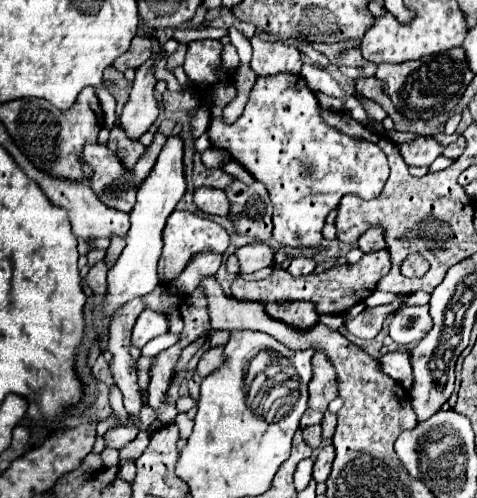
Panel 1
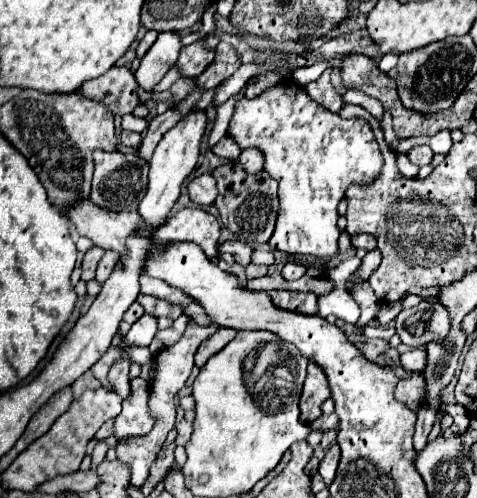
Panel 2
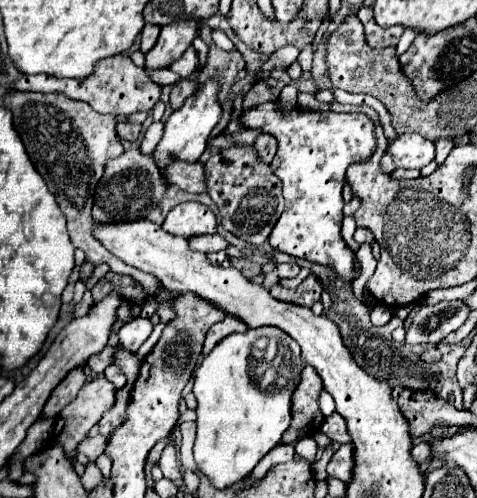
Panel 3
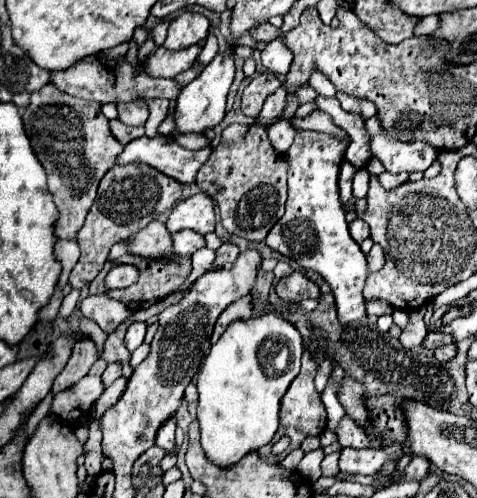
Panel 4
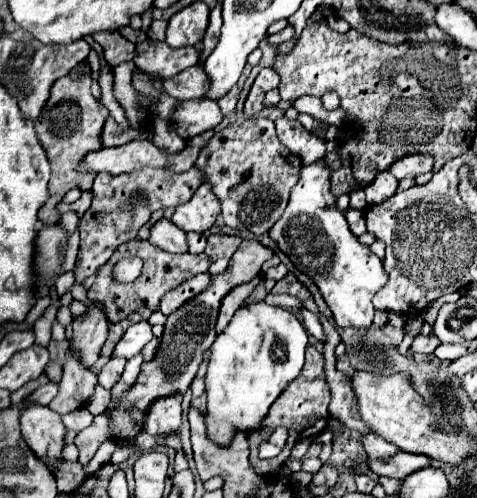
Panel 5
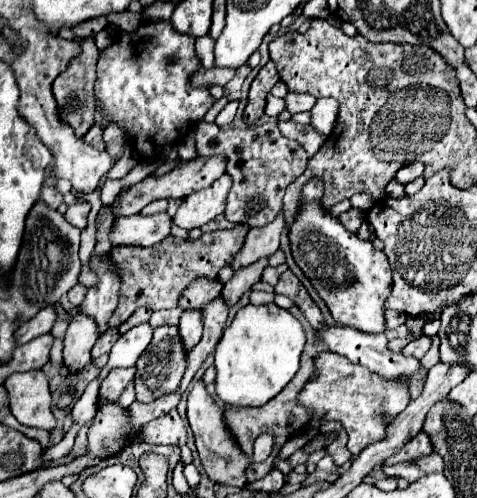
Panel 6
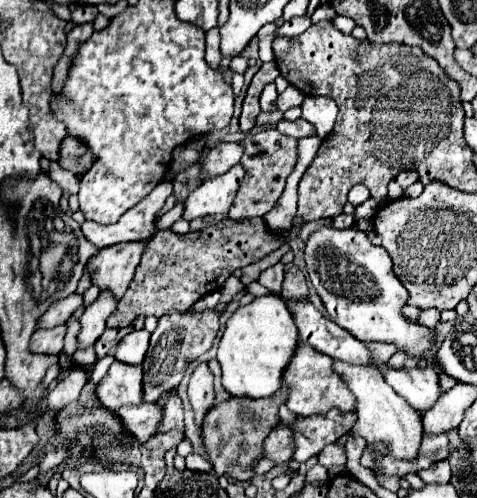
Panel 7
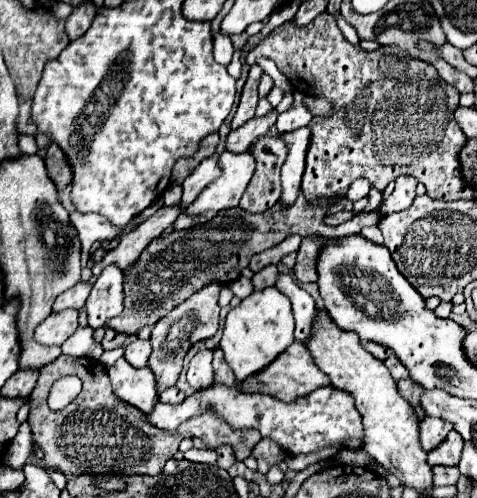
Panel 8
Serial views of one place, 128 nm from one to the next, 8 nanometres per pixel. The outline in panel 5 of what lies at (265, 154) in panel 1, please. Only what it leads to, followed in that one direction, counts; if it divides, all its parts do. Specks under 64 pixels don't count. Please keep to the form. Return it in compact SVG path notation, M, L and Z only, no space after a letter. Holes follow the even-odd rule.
M144 40L136 46L134 64L136 68L142 68L148 76L154 78L170 78L178 72L186 70L188 66L194 66L198 62L198 52L194 46L184 48L170 48L166 42L152 42ZM324 160L302 166L300 180L290 192L284 216L268 234L290 260L296 260L298 270L316 282L338 326L372 326L372 296L386 282L384 266L368 246L362 246L358 238L352 236L344 212L338 212L336 196L330 190L330 170Z

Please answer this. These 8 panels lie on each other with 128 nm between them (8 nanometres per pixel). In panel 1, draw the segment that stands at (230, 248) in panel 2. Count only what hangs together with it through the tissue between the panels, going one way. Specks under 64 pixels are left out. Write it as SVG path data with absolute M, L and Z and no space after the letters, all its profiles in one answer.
M252 242L248 246L242 246L236 256L240 260L240 272L256 272L266 266L274 266L274 250L266 246L264 242Z

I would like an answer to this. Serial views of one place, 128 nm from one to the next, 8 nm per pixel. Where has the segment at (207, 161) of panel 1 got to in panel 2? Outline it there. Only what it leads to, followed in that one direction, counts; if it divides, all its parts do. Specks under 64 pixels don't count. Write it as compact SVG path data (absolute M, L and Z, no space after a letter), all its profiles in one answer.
M224 136L216 146L212 146L212 152L214 152L216 156L220 156L220 158L236 160L236 158L240 156L240 152L242 152L242 150L238 150L238 148L236 148L236 142L232 142L232 140L228 140L228 138Z

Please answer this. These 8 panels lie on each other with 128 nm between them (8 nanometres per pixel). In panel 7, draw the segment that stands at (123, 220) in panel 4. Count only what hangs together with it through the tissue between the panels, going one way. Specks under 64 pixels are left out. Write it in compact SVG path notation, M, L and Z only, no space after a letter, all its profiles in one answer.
M218 144L210 148L208 154L202 158L200 178L208 180L208 178L228 172L234 164L240 162L240 154L242 154L240 144Z

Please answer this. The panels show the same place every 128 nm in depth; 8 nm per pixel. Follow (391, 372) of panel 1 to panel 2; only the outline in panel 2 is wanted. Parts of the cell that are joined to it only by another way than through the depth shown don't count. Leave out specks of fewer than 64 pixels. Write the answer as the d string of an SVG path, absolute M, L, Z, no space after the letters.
M424 348L402 352L400 364L404 372L422 372L424 370Z

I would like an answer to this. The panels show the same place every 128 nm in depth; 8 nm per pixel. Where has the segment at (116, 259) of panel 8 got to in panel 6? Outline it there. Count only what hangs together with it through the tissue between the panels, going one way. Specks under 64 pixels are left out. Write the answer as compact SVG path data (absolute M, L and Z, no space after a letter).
M104 256L100 262L90 262L90 268L98 276L98 284L86 292L86 298L78 306L78 312L94 318L98 334L104 334L108 328L108 320L118 304L120 278L108 256Z

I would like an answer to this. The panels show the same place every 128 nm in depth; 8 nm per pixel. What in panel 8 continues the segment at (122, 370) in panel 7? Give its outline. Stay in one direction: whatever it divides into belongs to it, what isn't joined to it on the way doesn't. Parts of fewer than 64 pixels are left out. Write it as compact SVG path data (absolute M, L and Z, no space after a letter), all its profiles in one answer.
M124 357L118 358L116 364L108 370L114 394L126 404L136 406L144 414L152 412L152 404L156 404L156 380L148 366L132 368Z

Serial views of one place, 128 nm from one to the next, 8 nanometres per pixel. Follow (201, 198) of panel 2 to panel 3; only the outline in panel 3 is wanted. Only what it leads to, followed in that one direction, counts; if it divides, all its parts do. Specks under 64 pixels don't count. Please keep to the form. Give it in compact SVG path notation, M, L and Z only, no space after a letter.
M172 162L168 166L168 180L178 188L192 192L192 194L206 194L206 178L204 168L200 162L196 164L180 164Z

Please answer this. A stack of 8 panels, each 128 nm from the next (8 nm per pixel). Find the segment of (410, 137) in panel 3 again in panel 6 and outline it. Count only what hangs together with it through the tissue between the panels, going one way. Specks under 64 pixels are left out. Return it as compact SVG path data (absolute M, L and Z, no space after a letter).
M412 162L412 164L404 166L404 168L400 168L394 178L396 178L400 184L408 184L408 182L416 180L418 176L422 176L422 172L424 172L424 164L422 164L422 162Z

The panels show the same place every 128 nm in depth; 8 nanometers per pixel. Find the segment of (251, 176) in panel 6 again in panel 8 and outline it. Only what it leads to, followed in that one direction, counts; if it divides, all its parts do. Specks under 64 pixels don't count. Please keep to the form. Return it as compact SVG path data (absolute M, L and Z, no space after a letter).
M262 136L252 144L250 154L256 160L256 170L238 206L256 214L266 212L280 200L280 168L286 162L288 146L282 136Z

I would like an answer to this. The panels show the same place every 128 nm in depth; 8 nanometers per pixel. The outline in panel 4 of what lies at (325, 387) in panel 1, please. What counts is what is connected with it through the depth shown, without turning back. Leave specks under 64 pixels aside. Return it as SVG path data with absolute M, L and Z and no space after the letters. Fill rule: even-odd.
M304 354L304 356L302 356L302 370L300 370L300 374L294 378L294 382L290 384L288 392L284 394L282 406L280 406L280 430L276 432L274 440L272 440L270 444L266 444L264 448L260 448L260 452L258 452L264 460L272 460L274 464L276 464L276 462L282 462L294 448L300 448L300 444L302 444L304 438L308 438L308 436L320 436L320 434L324 432L324 428L326 428L326 408L324 408L324 404L322 404L322 400L320 400L320 394L318 394L316 388L314 388L314 376L316 376L316 364L314 364L314 360L312 360L308 354ZM282 436L288 436L288 438L290 438L290 446L284 450L284 454L274 456L274 454L272 454L272 446L274 446Z

